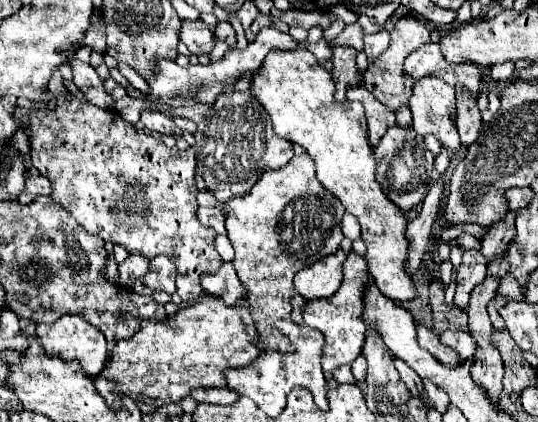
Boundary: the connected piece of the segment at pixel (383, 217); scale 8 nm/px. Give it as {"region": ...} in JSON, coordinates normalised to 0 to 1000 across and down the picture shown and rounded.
{"region":[[[509,123],[494,133],[487,166],[468,180],[468,223],[506,280],[509,313],[546,341],[558,341],[587,389],[591,431],[621,460],[643,502],[658,507],[673,536],[673,569],[680,573],[684,645],[703,687],[732,716],[758,716],[773,706],[766,654],[755,645],[758,573],[755,512],[717,469],[699,427],[699,374],[684,346],[684,308],[673,246],[628,246],[621,237],[621,194],[587,142],[569,142],[565,123]]]}

